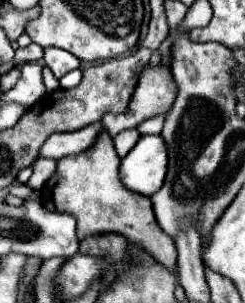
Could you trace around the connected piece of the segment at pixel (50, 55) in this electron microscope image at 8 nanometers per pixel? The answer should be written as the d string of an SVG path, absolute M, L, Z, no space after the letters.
M56 47L44 49L44 63L52 69L52 73L54 73L56 79L60 79L68 71L80 67L80 61L72 53L68 53L64 49L56 49Z

